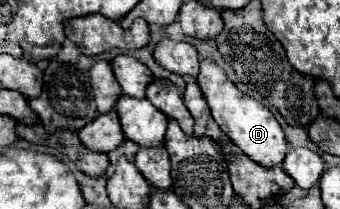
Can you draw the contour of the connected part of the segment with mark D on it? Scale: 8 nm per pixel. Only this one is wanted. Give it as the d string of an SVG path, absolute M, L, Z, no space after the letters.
M213 60L201 62L197 86L201 88L203 98L209 104L213 120L229 136L229 140L245 152L245 156L249 156L253 162L261 164L263 168L275 168L283 162L283 156L287 156L289 152L289 144L275 116L259 100L245 96L233 82L225 78L223 70Z

